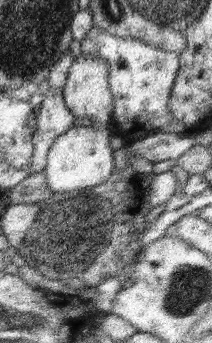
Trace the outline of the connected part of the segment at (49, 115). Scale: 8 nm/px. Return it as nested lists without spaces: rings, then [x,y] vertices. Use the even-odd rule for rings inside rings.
[[[49,88],[36,112],[37,128],[33,132],[34,154],[30,162],[30,174],[44,170],[54,140],[73,127],[75,120],[75,115],[64,103],[62,90],[57,88]]]

